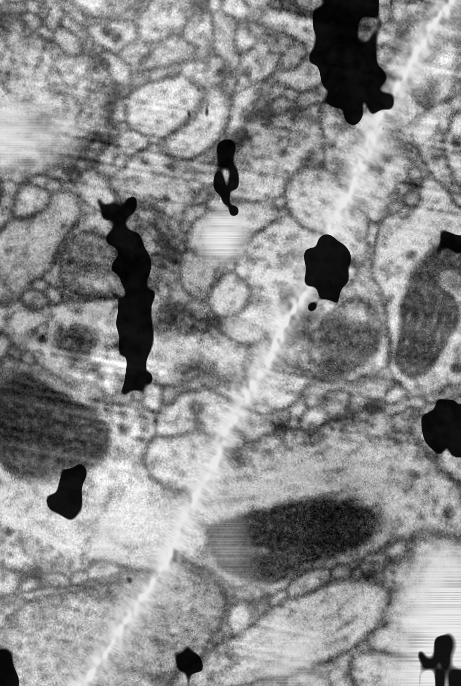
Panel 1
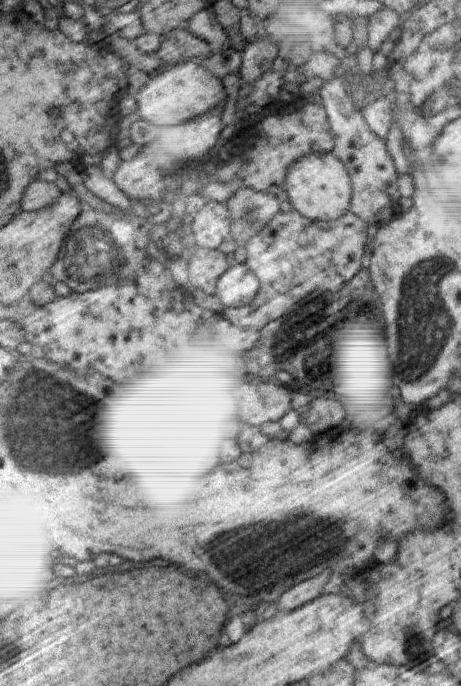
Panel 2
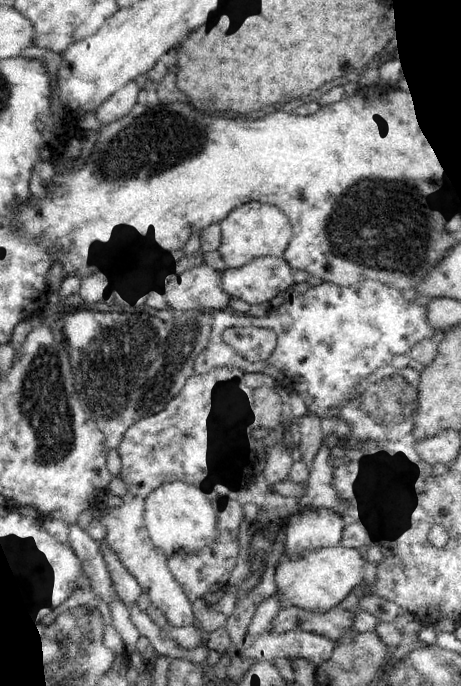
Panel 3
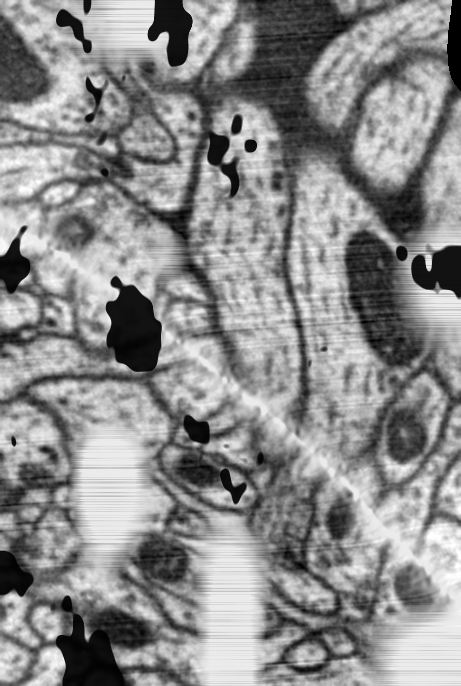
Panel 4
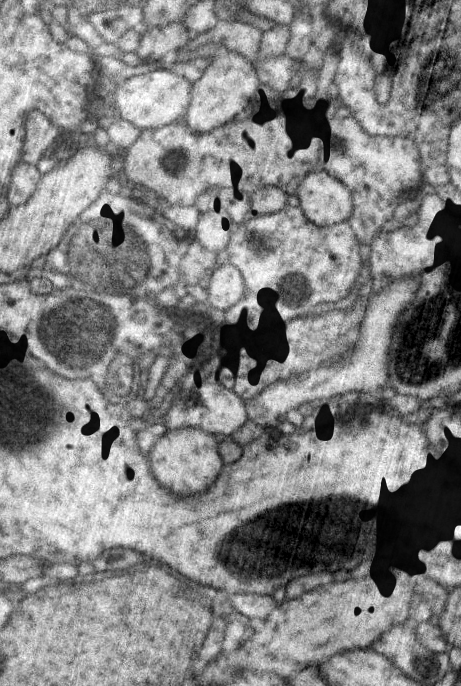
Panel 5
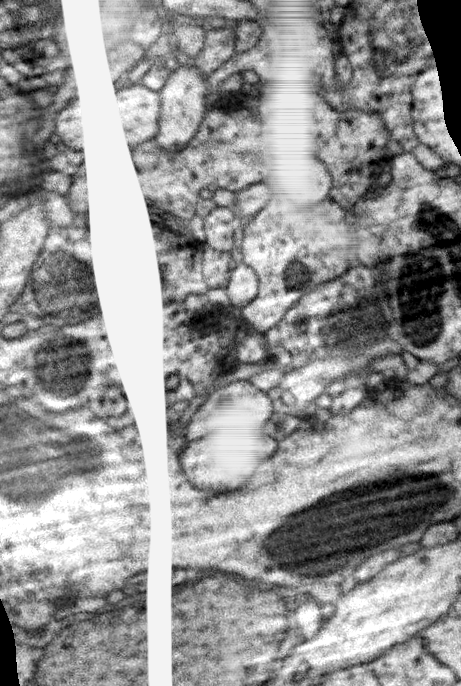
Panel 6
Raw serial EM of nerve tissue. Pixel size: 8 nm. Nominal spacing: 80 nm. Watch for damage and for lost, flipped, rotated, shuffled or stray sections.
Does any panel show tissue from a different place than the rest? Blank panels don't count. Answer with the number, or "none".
4

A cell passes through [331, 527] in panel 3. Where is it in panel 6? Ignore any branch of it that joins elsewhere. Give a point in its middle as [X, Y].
[184, 103]

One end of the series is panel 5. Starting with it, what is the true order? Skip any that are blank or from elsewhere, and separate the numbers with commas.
5, 6, 1, 2, 3

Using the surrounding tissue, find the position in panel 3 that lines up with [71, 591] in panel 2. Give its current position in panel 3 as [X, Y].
[338, 68]

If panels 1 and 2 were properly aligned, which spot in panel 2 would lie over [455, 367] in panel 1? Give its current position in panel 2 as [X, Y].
[450, 376]

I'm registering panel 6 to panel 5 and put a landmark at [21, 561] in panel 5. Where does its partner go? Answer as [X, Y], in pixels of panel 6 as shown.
[40, 603]

